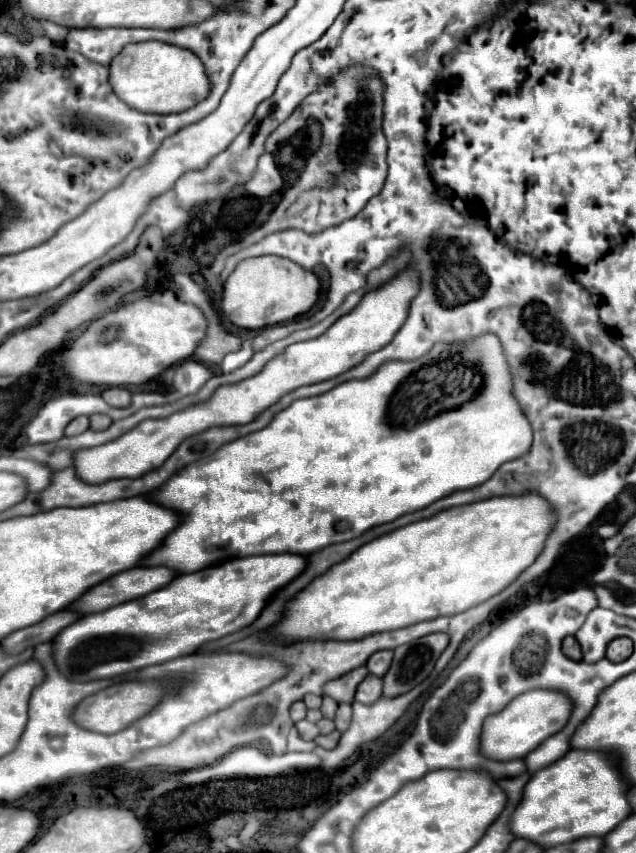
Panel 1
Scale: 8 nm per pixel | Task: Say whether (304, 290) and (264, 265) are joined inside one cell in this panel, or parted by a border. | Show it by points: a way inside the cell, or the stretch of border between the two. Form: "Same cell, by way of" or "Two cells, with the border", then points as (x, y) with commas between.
Same cell, by way of (283, 284)

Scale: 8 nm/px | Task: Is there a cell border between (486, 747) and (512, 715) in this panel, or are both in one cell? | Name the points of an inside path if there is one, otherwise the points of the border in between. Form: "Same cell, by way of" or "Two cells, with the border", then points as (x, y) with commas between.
Same cell, by way of (490, 737)

